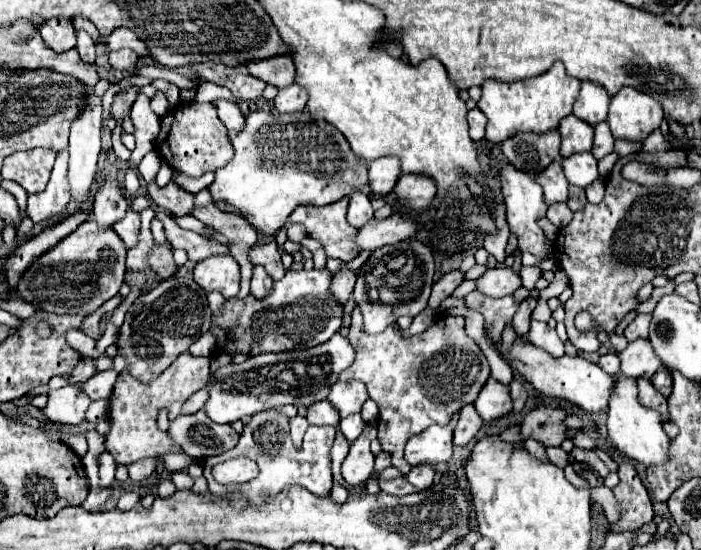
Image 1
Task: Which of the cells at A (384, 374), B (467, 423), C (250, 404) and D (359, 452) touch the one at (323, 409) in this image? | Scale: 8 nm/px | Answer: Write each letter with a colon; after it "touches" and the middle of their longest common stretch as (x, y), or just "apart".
A: apart
B: apart
C: touches (316, 402)
D: apart

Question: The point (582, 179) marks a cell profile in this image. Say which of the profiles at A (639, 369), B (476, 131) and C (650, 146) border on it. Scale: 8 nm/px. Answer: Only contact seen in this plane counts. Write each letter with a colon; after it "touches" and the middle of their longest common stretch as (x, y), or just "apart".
A: apart
B: apart
C: apart

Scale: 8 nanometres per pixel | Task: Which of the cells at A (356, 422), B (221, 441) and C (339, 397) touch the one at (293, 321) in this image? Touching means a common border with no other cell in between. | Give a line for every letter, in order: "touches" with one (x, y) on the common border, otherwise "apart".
A: apart
B: apart
C: apart

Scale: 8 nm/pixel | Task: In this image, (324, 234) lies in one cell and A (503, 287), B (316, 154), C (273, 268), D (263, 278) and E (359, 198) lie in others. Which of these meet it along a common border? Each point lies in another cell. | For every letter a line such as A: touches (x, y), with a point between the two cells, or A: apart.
A: apart
B: touches (316, 205)
C: apart
D: apart
E: touches (346, 216)

